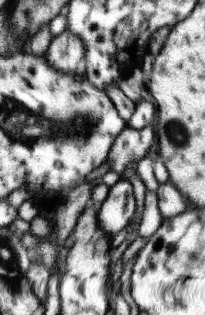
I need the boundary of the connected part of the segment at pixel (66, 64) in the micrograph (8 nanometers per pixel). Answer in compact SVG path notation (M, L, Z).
M67 30L55 35L44 53L46 64L59 74L81 75L85 70L81 38Z

